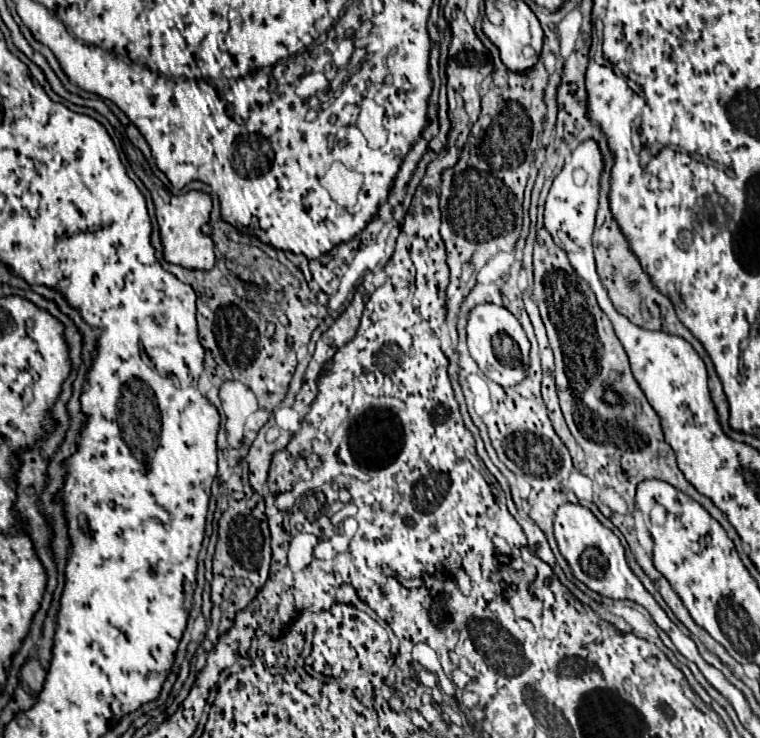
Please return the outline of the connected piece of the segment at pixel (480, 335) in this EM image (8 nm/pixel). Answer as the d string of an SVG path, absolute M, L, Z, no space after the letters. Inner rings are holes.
M480 303L468 315L468 349L472 359L478 363L482 373L496 381L498 385L516 385L524 379L528 371L528 351L530 343L520 321L506 309L494 303Z

